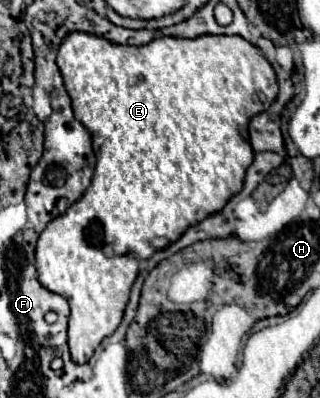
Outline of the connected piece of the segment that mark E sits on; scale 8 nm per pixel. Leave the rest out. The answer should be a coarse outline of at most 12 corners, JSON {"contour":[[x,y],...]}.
{"contour":[[239,36],[59,46],[91,186],[41,232],[71,360],[139,260],[241,192],[275,70]]}

